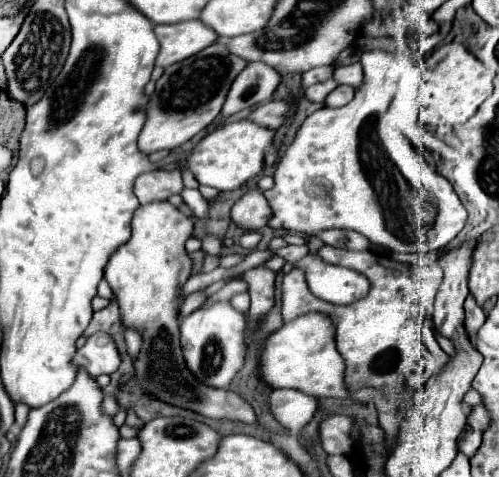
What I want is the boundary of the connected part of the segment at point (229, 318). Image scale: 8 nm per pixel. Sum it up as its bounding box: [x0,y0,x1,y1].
[180,302,244,388]

